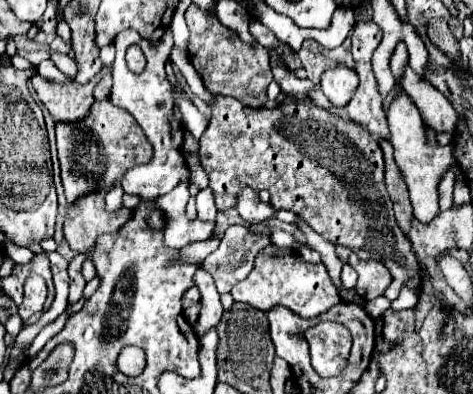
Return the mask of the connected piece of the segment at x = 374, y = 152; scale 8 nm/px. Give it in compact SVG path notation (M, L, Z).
M218 95L210 109L210 125L200 137L200 161L208 173L216 207L220 211L236 207L236 197L244 187L254 191L266 189L270 191L270 205L274 209L288 209L296 213L326 241L352 249L360 259L384 263L394 277L394 291L384 293L386 299L394 301L404 283L418 293L422 273L410 241L396 225L392 201L384 187L384 159L376 137L360 125L344 121L336 113L308 101L286 101L276 107L250 109L232 97Z

